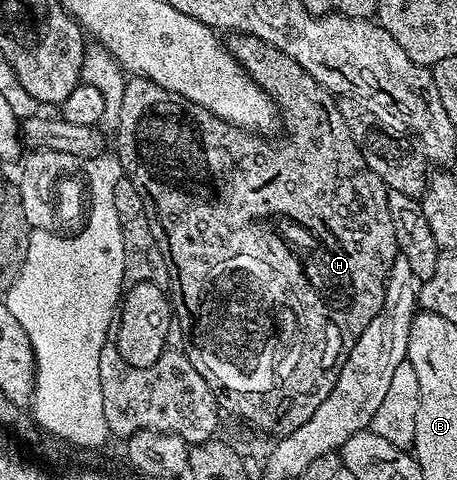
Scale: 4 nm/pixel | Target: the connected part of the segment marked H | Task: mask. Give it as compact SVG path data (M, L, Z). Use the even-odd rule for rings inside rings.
M235 33L232 38L232 41L229 41L231 53L242 63L243 70L271 96L276 110L281 114L281 125L283 121L288 135L295 137L295 141L287 137L274 145L273 142L263 138L266 136L256 135L238 125L231 125L210 113L205 107L153 83L147 77L132 76L123 86L121 111L117 122L119 130L115 133L113 149L124 174L139 188L139 193L143 197L149 219L149 231L153 231L153 239L161 255L167 260L171 300L183 297L183 293L195 293L195 297L187 297L187 301L183 301L183 309L175 309L174 320L177 322L179 334L183 336L190 356L204 368L210 378L214 378L217 387L254 394L269 391L272 386L279 384L291 373L293 365L299 365L299 357L295 357L296 349L299 349L299 341L303 341L303 357L307 355L307 363L305 363L307 367L303 365L303 369L297 369L297 373L292 373L295 376L293 389L297 391L297 401L293 403L293 409L282 410L281 419L266 421L261 427L263 433L272 433L272 438L278 439L284 437L286 433L297 431L297 427L301 427L301 423L305 423L305 419L309 419L309 415L313 415L313 411L317 411L317 407L325 403L329 391L333 391L337 375L333 371L333 365L327 365L327 371L323 373L323 361L340 361L342 365L345 363L349 351L353 351L353 343L357 343L361 331L369 327L369 319L373 319L373 315L381 311L381 303L385 299L387 290L387 277L400 252L397 237L394 235L392 216L389 215L387 185L379 178L377 171L373 171L369 163L365 163L345 123L336 94L331 93L321 83L317 83L317 79L313 79L313 75L309 75L309 71L305 71L301 63L285 55L285 51L265 43L261 38L248 33ZM279 321L283 321L283 325L291 325L291 321L303 321L303 337L279 337L279 329L271 329L271 325L279 325Z

